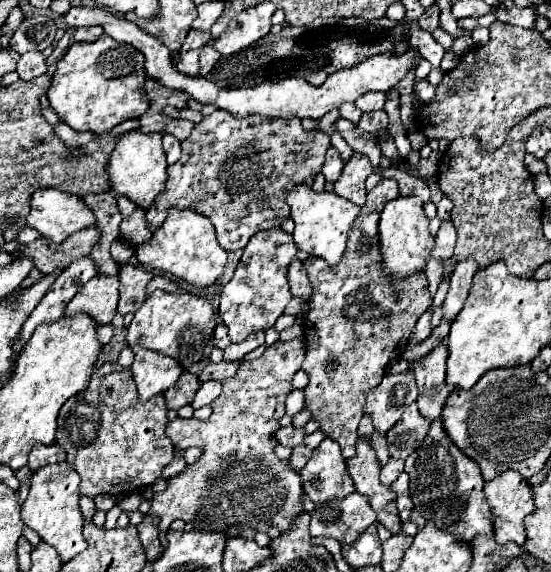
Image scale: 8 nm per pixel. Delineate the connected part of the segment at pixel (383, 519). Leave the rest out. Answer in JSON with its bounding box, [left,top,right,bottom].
[377,502,401,534]

